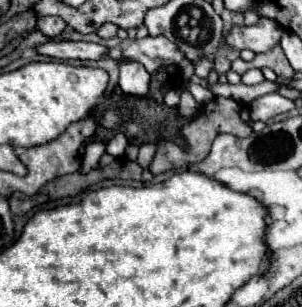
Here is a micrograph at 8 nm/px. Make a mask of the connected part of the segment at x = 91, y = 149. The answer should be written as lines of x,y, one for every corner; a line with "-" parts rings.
90,142
86,146
86,152
84,152
82,172
90,172
94,166
98,166
98,162
100,162
104,152
106,152
106,144
104,142

